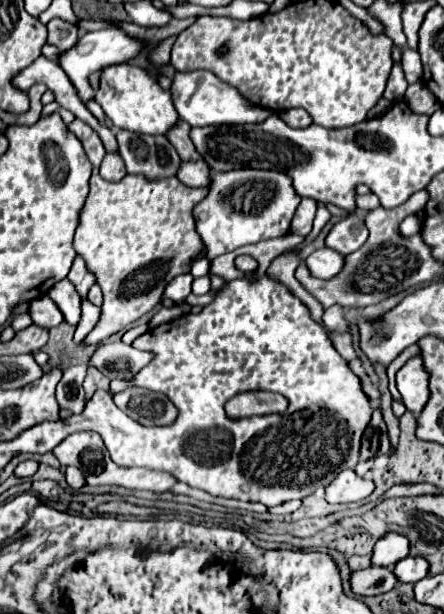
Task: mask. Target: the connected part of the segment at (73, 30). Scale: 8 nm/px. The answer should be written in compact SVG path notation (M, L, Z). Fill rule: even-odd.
M51 20L47 24L47 30L49 30L49 44L57 46L59 50L65 50L65 48L73 48L73 44L77 44L79 40L79 30L77 26L65 22L65 20Z

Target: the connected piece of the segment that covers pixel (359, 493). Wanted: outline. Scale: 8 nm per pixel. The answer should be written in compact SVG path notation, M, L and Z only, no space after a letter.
M343 470L339 476L325 488L325 500L329 504L349 504L367 498L373 492L373 482L359 478L353 470Z

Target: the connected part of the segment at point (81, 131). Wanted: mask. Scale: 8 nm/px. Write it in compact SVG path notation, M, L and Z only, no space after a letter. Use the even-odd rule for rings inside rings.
M75 118L71 124L67 124L67 126L69 126L69 130L81 140L81 144L83 144L83 148L85 148L85 152L87 152L91 164L93 164L95 168L99 168L99 164L101 164L101 160L103 160L103 156L105 156L105 148L103 148L103 142L101 142L99 134L97 134L91 126L87 126L85 122L81 122L81 120L77 120L77 118Z

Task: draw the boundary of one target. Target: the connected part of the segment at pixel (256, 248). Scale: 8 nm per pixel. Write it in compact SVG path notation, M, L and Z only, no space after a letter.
M287 234L287 236L277 238L277 240L267 240L267 242L261 242L261 244L251 244L251 246L239 248L237 254L249 254L249 256L253 256L253 258L257 260L258 270L250 276L250 280L254 281L266 273L267 266L269 266L277 256L281 256L281 254L287 252L289 248L299 246L303 240L305 240L303 236Z

